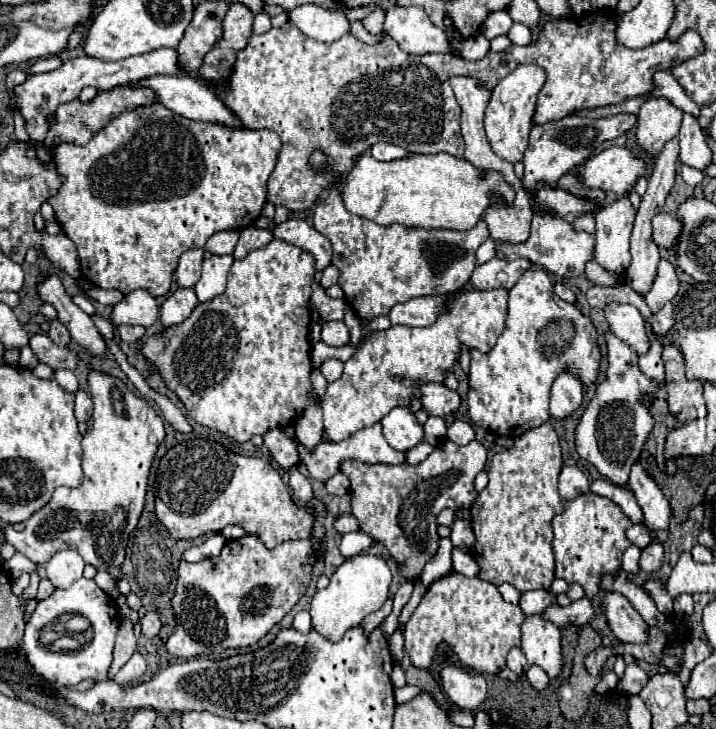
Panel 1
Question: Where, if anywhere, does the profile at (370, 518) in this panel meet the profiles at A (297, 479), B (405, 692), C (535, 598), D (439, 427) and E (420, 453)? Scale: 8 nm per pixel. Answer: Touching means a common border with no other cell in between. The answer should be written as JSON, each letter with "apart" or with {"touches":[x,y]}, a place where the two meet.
{"A":"apart","B":"apart","C":"apart","D":{"touches":[440,443]},"E":{"touches":[420,461]}}

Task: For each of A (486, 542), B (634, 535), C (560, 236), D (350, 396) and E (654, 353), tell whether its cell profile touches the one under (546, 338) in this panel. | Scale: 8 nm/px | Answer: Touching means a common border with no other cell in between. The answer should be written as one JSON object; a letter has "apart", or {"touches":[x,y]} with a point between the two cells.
{"A":{"touches":[531,428]},"B":"apart","C":{"touches":[545,270]},"D":{"touches":[500,333]},"E":"apart"}

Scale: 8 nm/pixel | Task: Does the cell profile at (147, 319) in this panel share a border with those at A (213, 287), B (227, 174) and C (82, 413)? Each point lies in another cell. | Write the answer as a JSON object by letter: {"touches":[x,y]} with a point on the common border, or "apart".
{"A":"apart","B":{"touches":[141,288]},"C":"apart"}

